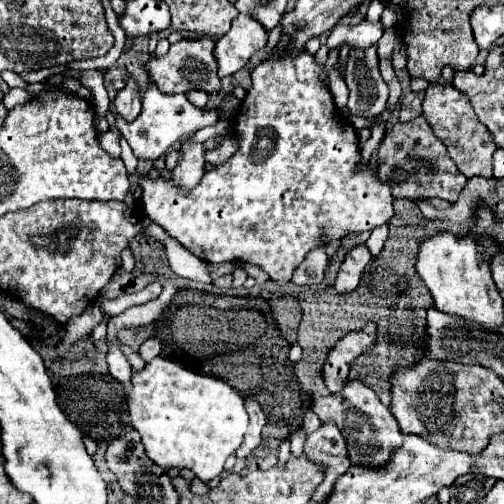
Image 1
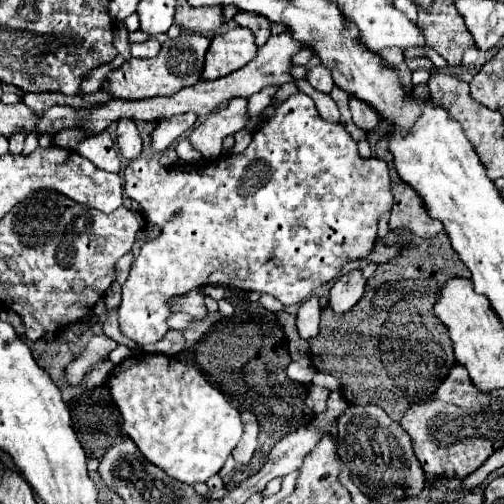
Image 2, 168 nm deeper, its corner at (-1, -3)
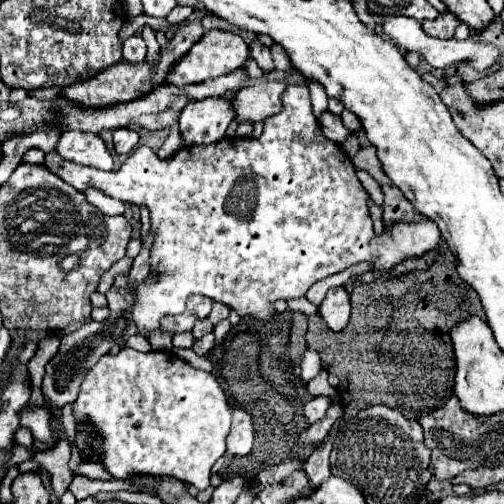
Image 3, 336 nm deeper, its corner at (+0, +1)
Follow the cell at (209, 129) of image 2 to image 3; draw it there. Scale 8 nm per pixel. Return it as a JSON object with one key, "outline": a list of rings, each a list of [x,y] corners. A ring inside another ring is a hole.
{"outline":[[[256,79],[250,87],[240,89],[236,103],[236,119],[242,121],[264,121],[282,109],[282,93],[286,85],[282,81]]]}

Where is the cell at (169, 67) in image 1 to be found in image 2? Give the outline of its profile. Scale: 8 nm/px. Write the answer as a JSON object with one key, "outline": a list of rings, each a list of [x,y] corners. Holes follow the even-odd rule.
{"outline":[[[183,31],[177,39],[163,43],[161,53],[155,59],[129,59],[121,67],[113,69],[103,83],[103,91],[109,91],[117,99],[151,99],[157,95],[171,95],[179,89],[191,87],[201,81],[201,69],[211,39],[193,31]]]}

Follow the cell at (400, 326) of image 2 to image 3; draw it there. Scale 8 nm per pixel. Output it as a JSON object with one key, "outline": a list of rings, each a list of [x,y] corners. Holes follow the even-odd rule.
{"outline":[[[446,251],[426,271],[356,285],[346,329],[332,333],[322,317],[312,315],[306,341],[320,355],[322,369],[340,379],[338,395],[346,417],[372,405],[386,405],[418,419],[442,407],[454,393],[456,359],[450,329],[468,315],[484,315],[484,309],[478,293],[456,273],[454,255]],[[426,299],[436,315],[420,315]]]}

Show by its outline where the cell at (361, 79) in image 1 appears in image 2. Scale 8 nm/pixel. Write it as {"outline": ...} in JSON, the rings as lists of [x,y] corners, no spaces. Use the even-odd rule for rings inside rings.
{"outline":[[[349,97],[349,109],[353,115],[353,123],[365,131],[371,131],[379,123],[379,113],[357,97]]]}

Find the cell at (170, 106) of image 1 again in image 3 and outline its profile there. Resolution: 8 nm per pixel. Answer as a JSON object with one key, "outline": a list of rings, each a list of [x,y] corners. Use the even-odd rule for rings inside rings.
{"outline":[[[208,97],[202,101],[192,101],[180,115],[180,133],[186,145],[216,143],[224,139],[226,127],[234,115],[236,111],[232,99]]]}

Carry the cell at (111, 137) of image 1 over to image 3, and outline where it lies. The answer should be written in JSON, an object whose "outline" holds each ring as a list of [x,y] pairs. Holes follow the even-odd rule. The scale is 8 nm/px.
{"outline":[[[60,133],[56,153],[80,165],[112,171],[112,155],[96,133]]]}

